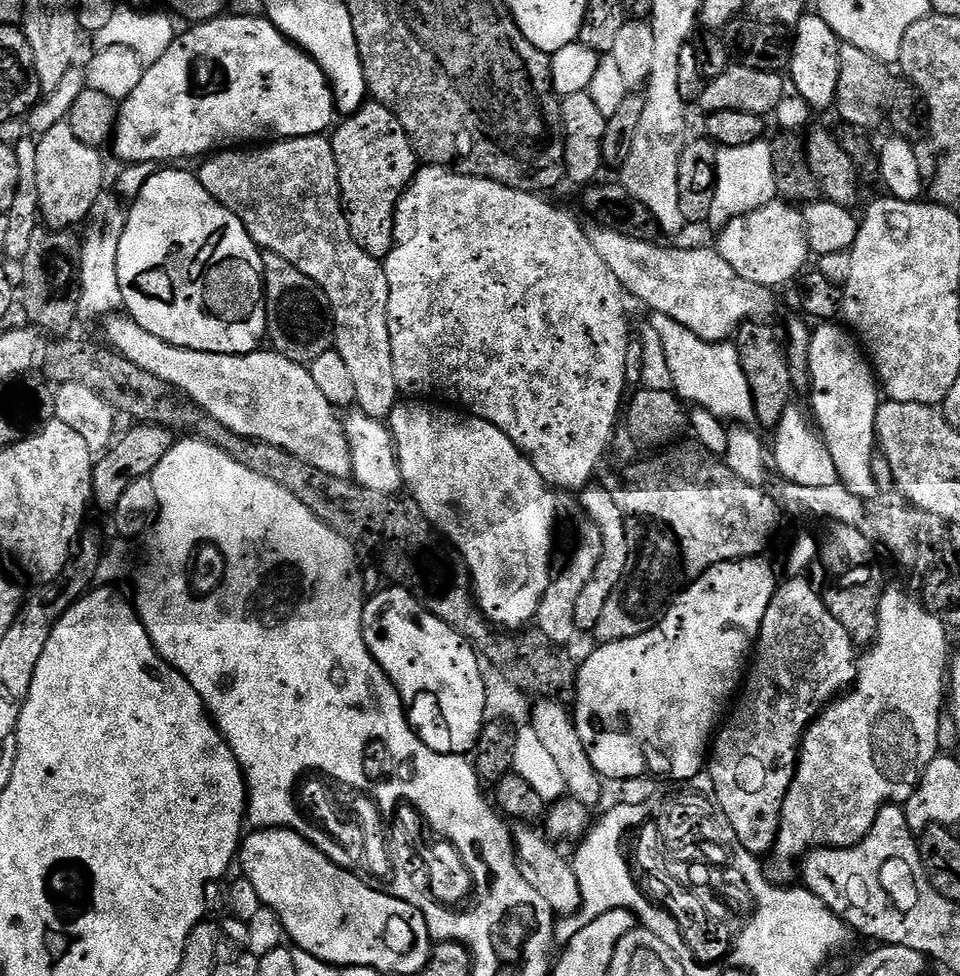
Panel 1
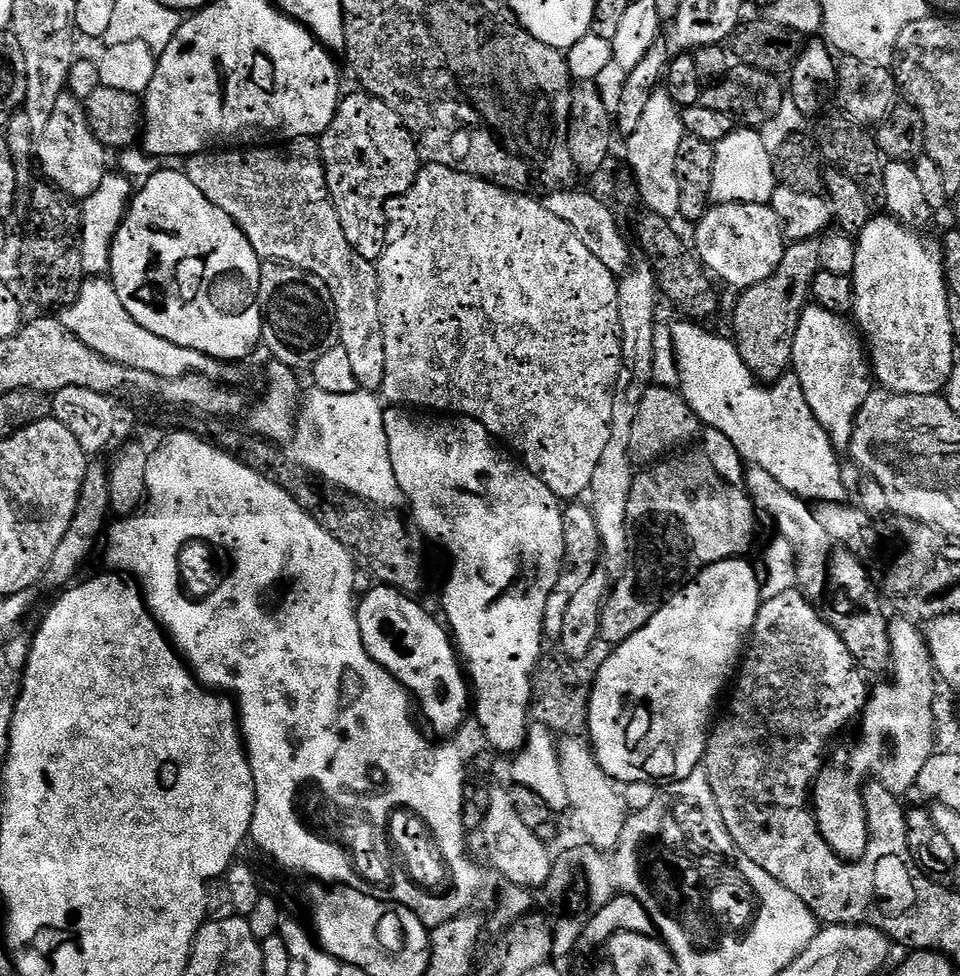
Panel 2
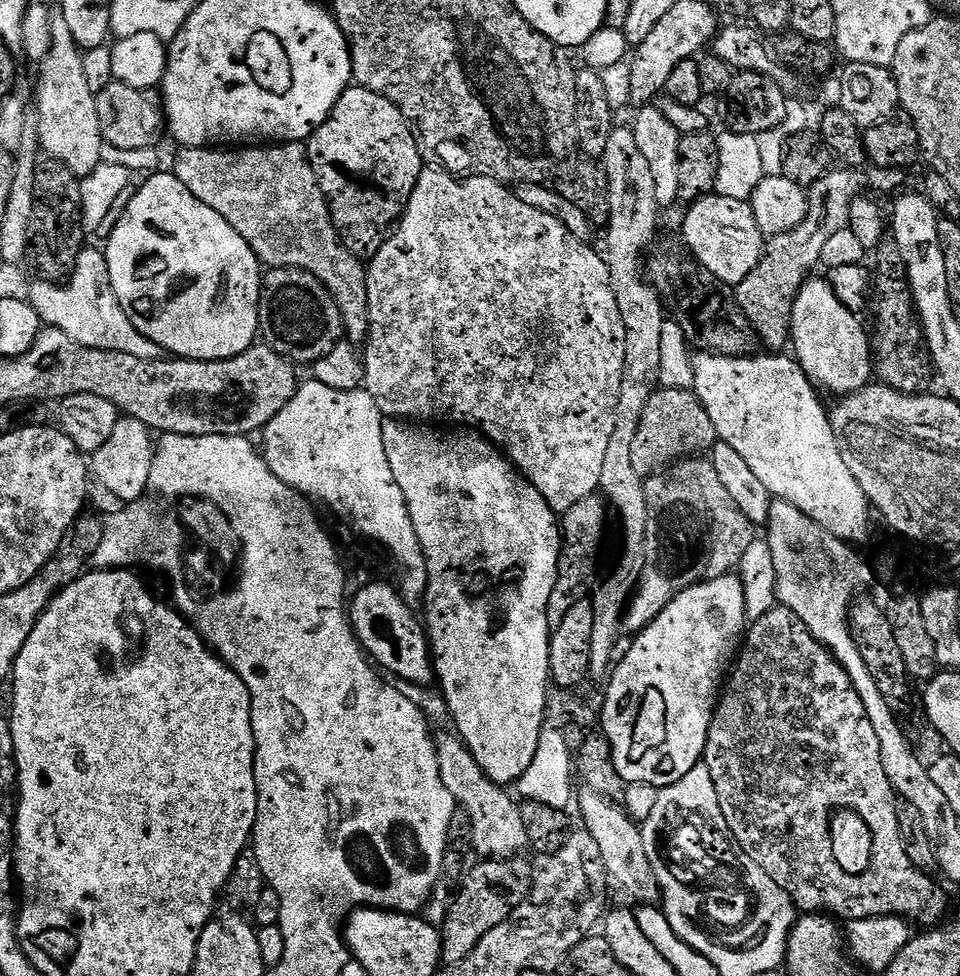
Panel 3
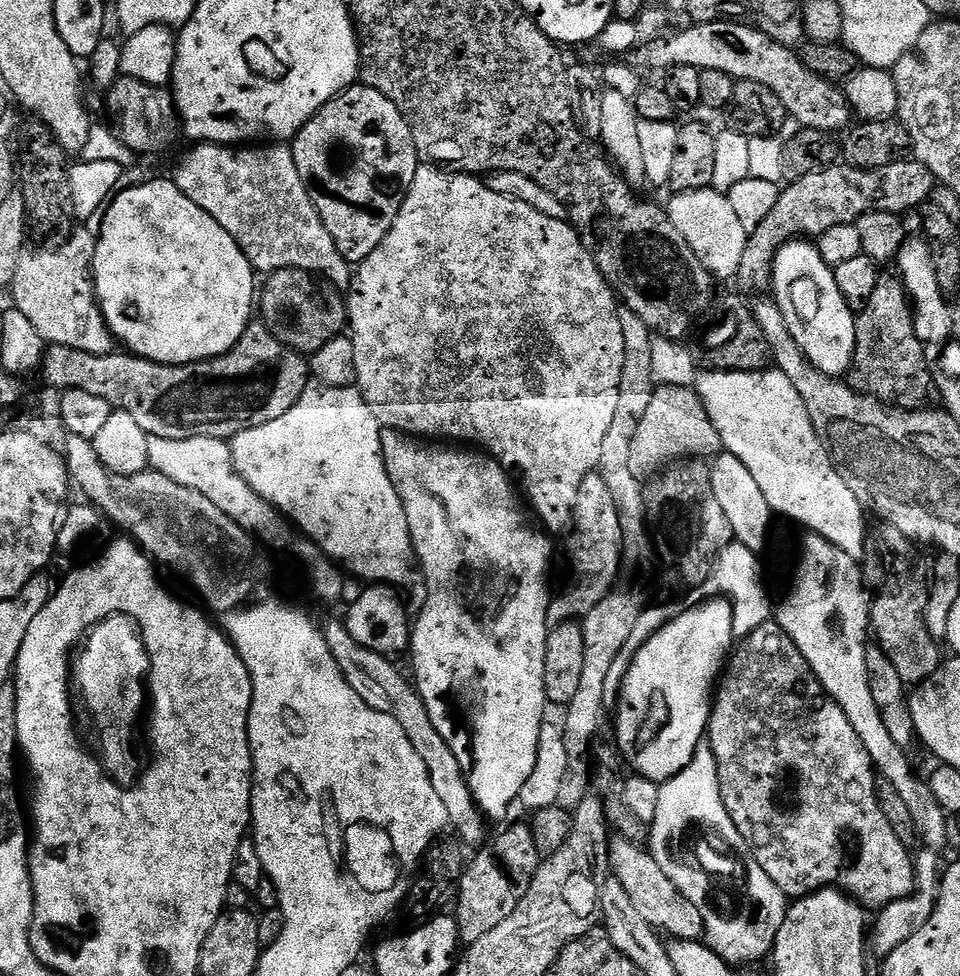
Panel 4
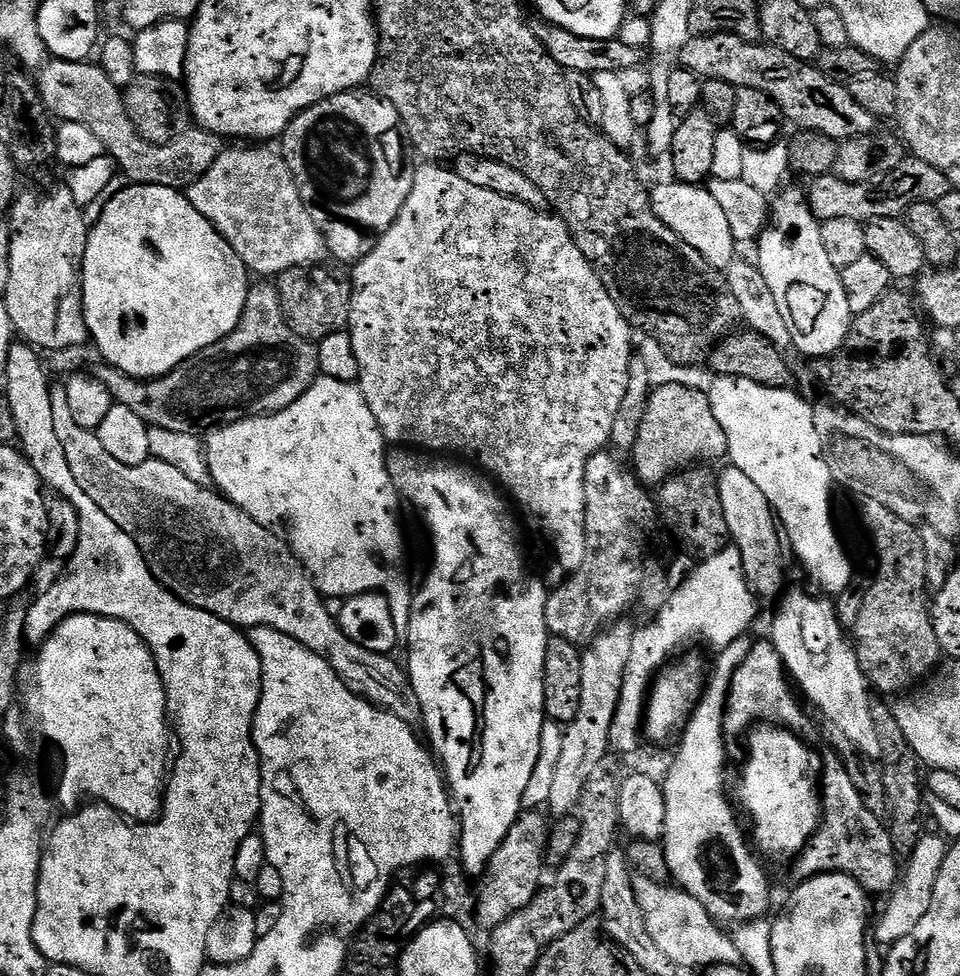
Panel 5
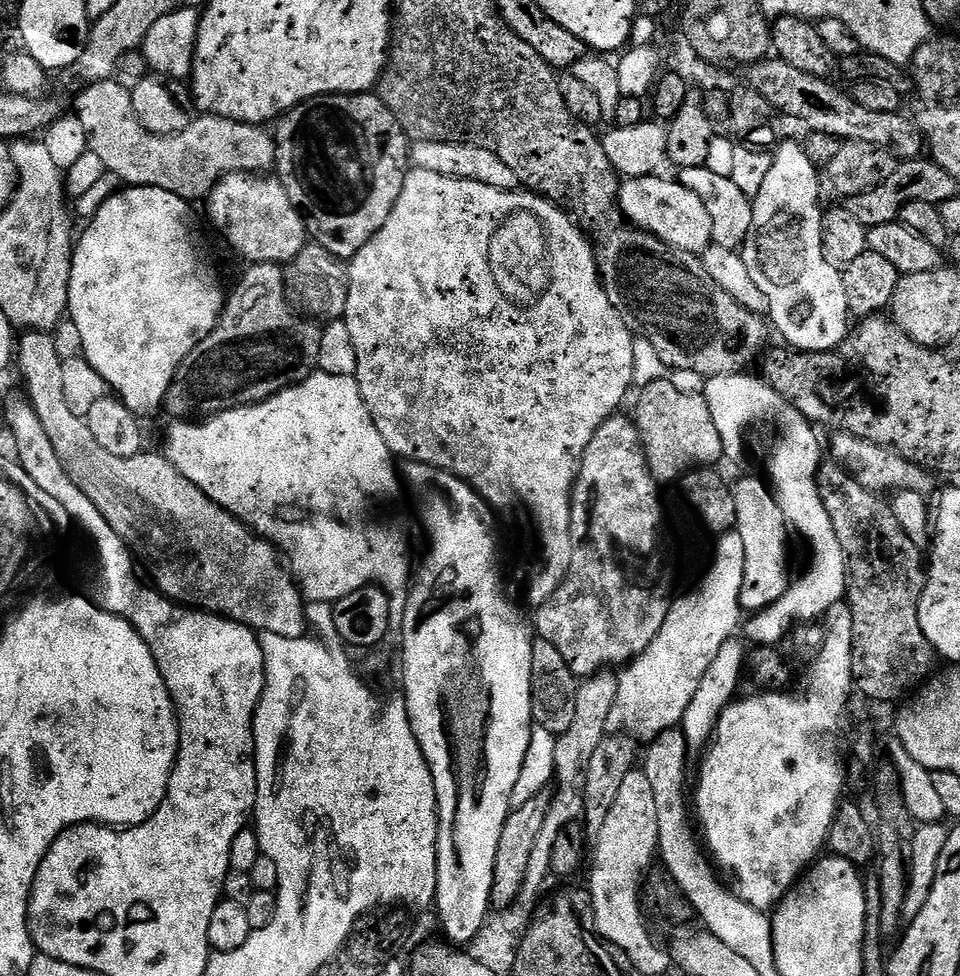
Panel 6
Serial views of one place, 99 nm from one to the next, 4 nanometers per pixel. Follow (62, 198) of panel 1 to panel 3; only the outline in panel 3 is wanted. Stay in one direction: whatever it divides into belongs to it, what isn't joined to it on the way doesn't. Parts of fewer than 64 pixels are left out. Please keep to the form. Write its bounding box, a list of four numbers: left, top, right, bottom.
[34,18,104,178]

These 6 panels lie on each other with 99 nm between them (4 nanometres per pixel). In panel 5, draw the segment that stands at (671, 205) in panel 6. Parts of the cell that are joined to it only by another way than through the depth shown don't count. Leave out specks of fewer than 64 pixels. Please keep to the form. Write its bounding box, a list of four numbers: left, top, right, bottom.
[651,183,738,270]

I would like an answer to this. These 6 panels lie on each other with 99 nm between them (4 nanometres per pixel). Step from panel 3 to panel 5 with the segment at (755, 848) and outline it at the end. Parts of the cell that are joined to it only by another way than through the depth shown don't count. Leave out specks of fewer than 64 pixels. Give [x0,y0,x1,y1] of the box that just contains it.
[724,642,898,894]

